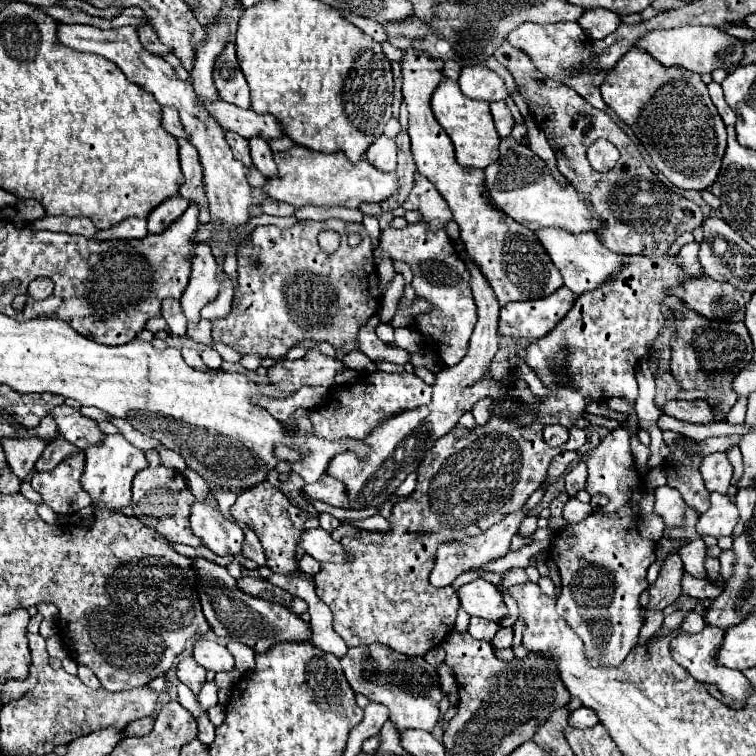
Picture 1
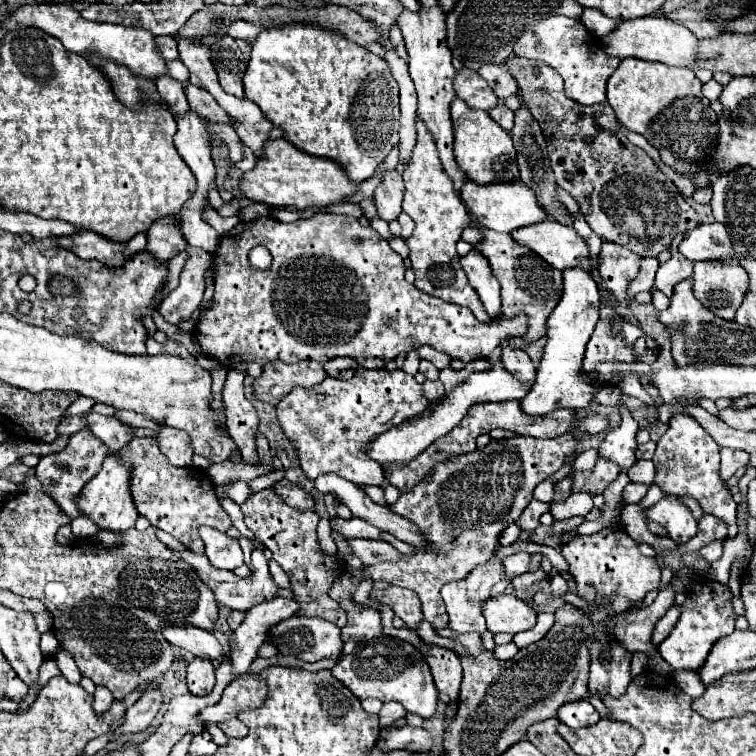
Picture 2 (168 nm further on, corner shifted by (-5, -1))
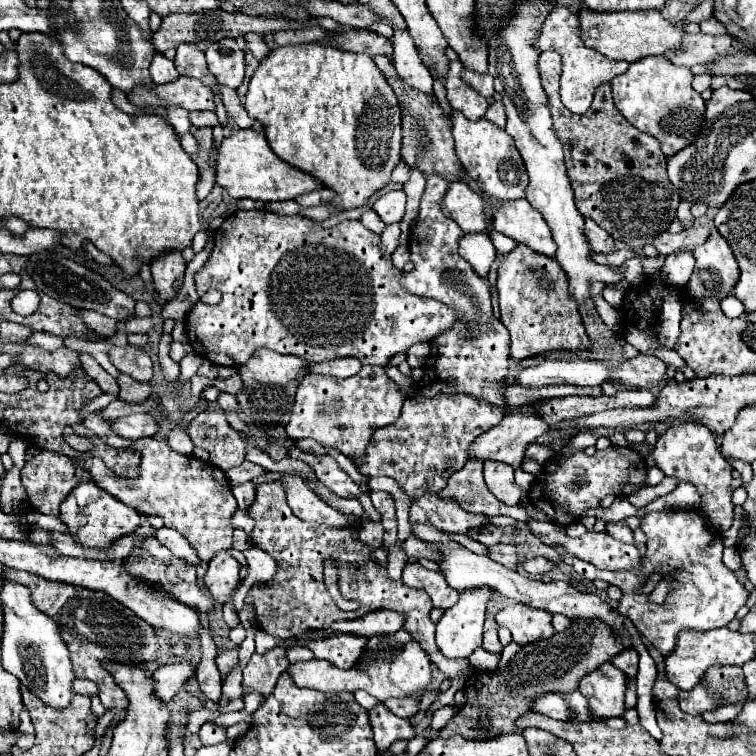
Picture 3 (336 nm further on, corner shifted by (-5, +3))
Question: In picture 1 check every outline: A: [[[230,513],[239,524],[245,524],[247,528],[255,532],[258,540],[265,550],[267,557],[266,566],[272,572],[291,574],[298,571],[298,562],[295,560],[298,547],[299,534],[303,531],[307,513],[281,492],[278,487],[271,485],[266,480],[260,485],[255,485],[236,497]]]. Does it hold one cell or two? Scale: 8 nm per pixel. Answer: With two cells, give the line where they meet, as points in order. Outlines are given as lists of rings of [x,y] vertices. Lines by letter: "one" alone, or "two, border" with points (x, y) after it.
A: one

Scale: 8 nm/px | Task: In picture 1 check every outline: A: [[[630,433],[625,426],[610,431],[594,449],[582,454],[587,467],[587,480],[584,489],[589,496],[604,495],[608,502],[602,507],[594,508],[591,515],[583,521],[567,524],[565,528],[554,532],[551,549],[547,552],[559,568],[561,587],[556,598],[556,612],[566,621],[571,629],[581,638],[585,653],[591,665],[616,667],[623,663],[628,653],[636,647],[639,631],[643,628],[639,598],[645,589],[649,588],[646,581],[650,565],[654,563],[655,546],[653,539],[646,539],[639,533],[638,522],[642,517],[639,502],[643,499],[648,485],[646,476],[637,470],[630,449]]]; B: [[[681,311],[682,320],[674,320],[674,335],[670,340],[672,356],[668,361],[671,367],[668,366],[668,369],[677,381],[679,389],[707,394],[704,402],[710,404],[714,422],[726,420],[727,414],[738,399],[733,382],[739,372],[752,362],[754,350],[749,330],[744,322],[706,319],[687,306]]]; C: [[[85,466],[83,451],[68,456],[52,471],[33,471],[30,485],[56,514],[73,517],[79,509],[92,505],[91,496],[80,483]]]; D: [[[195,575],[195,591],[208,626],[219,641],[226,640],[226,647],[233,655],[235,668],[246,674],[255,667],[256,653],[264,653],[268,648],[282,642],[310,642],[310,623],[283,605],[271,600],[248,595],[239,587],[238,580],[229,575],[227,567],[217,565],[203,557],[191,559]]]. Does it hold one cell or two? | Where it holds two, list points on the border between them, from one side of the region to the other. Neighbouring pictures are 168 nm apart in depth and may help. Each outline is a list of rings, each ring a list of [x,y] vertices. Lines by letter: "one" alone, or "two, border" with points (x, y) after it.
A: one
B: one
C: one
D: two, border (226, 641), (234, 639), (242, 642), (255, 653)

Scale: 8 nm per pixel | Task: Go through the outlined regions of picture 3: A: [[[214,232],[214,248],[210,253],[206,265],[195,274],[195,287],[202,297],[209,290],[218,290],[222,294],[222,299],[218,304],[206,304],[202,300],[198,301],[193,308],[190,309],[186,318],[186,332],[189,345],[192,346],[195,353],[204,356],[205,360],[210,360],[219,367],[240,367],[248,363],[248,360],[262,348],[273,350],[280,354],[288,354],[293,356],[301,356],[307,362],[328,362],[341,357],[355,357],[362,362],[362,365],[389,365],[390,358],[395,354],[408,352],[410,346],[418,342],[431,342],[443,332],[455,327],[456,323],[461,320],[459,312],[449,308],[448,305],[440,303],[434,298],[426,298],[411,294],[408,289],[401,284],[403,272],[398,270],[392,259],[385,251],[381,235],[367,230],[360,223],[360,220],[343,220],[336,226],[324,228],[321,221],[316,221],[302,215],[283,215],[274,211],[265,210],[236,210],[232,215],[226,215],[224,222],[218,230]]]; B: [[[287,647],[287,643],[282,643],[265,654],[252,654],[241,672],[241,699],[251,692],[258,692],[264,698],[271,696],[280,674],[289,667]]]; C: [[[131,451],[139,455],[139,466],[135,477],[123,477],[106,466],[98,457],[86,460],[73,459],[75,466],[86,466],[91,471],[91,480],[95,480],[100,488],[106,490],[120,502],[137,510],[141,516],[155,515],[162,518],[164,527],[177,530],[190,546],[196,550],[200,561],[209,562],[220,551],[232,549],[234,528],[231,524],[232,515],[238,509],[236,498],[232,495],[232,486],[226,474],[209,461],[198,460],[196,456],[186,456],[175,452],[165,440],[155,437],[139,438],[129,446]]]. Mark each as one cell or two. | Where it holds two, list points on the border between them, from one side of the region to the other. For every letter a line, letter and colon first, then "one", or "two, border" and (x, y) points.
A: one
B: one
C: one

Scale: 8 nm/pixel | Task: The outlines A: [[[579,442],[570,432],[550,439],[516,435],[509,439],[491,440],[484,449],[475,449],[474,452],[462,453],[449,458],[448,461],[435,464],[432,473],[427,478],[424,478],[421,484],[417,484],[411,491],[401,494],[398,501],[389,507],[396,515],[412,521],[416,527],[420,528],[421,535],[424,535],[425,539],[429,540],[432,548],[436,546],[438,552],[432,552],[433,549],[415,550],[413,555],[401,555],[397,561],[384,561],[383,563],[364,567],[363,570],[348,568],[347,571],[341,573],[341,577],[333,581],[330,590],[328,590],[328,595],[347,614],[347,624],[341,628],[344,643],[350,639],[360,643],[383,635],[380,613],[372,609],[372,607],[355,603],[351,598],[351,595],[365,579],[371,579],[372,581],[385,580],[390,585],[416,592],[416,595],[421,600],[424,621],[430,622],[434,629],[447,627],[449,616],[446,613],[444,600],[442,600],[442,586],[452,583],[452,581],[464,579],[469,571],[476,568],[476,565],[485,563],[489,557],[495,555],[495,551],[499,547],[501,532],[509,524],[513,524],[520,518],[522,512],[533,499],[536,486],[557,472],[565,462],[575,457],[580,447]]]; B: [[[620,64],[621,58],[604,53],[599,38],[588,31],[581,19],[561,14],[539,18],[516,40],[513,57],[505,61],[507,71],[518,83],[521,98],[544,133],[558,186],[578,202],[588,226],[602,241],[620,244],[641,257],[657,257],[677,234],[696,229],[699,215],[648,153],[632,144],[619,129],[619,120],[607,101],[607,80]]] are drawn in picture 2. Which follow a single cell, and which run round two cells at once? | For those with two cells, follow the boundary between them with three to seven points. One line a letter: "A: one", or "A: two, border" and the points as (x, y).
A: one
B: two, border (513, 55), (547, 63), (561, 77), (564, 92), (573, 101), (581, 104), (606, 101)

